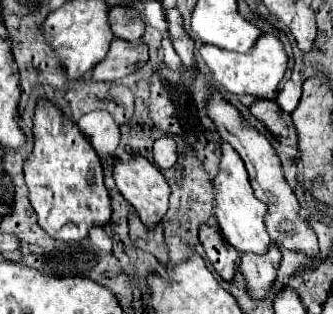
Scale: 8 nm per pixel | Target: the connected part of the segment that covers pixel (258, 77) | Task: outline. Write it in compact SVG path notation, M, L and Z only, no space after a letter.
M264 35L258 39L256 49L252 53L232 53L214 45L204 45L200 49L200 55L208 69L214 73L214 81L224 87L230 93L236 95L256 95L260 99L276 99L278 83L282 81L286 67L288 67L288 55L284 51L282 41L276 35Z

